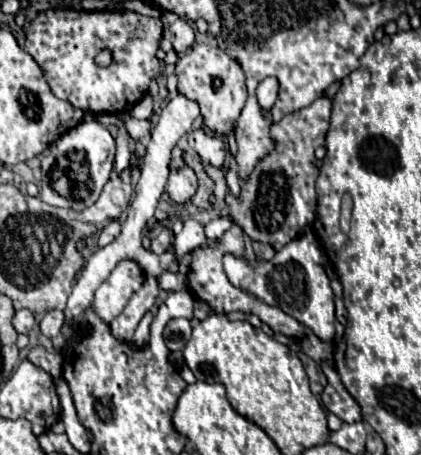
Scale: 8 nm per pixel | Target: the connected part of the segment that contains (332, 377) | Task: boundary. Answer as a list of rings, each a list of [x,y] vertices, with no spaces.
[[[322,366],[326,378],[328,378],[328,386],[322,392],[322,402],[324,406],[334,412],[338,418],[342,418],[344,422],[356,422],[362,420],[360,414],[360,406],[352,400],[352,396],[348,394],[348,390],[342,386],[338,372],[334,366]]]

